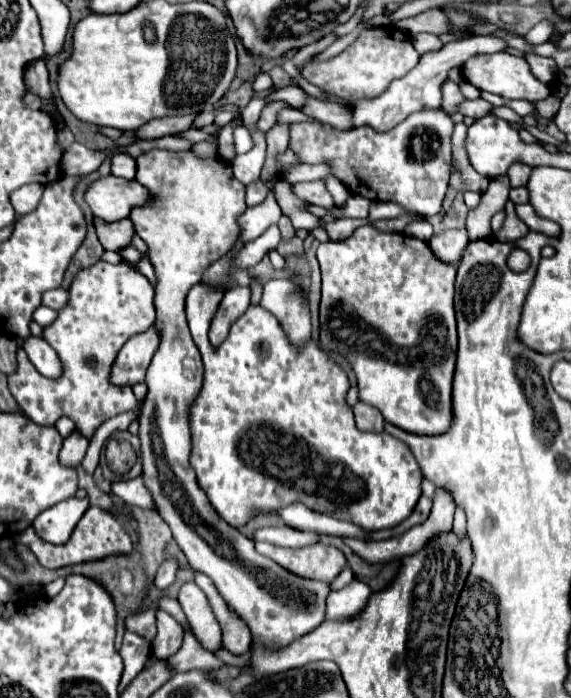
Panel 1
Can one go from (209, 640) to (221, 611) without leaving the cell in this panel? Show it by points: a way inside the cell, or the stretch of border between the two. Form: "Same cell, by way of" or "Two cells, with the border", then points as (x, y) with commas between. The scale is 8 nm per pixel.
Two cells, with the border (195, 581), (200, 590), (206, 595), (212, 607), (212, 612), (216, 616), (217, 623), (220, 625), (221, 649)

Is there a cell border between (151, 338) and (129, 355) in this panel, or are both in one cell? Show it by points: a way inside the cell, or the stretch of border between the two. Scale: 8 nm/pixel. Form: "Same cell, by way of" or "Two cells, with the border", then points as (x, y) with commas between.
Same cell, by way of (140, 350)

